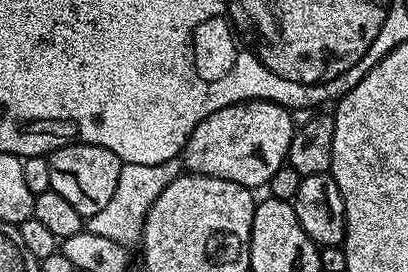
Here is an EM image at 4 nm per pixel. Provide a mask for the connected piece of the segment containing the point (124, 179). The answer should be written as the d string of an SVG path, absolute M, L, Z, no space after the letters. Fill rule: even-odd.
M175 157L164 163L155 163L153 166L141 163L123 164L117 178L117 189L109 198L108 205L97 214L86 219L86 231L98 234L110 241L117 242L128 250L134 249L142 239L144 220L153 202L160 196L161 191L169 182L175 181L184 171L180 157Z

